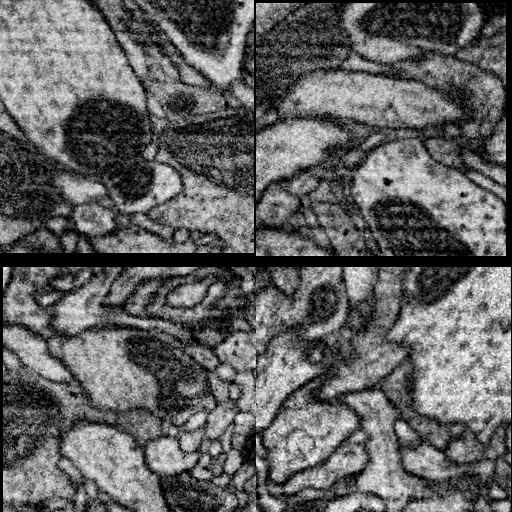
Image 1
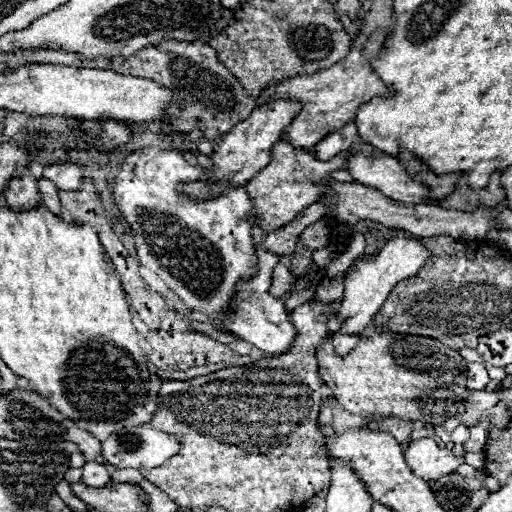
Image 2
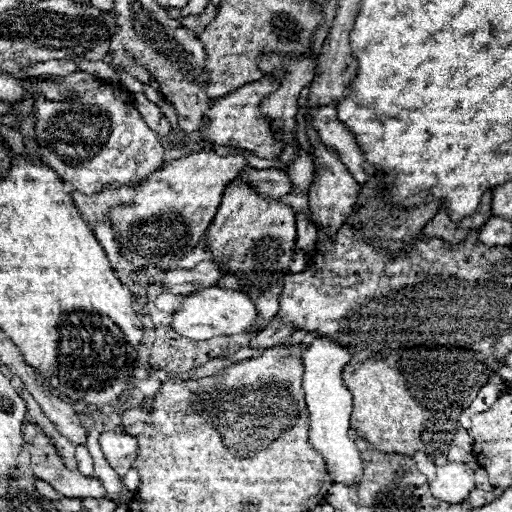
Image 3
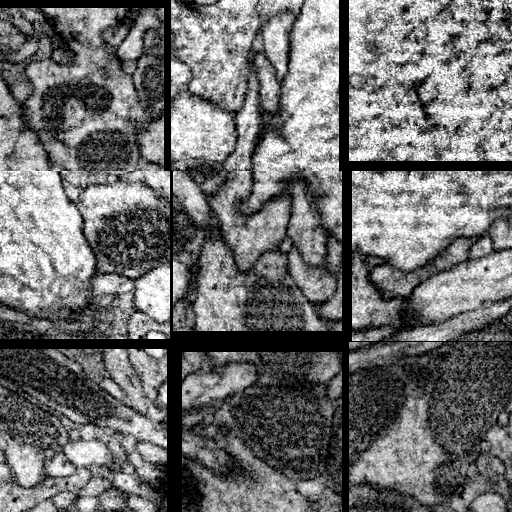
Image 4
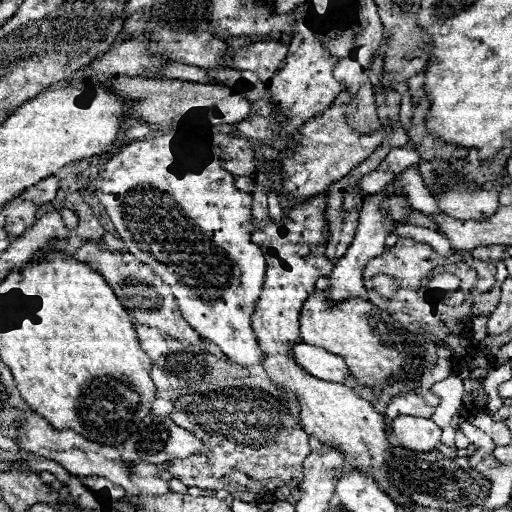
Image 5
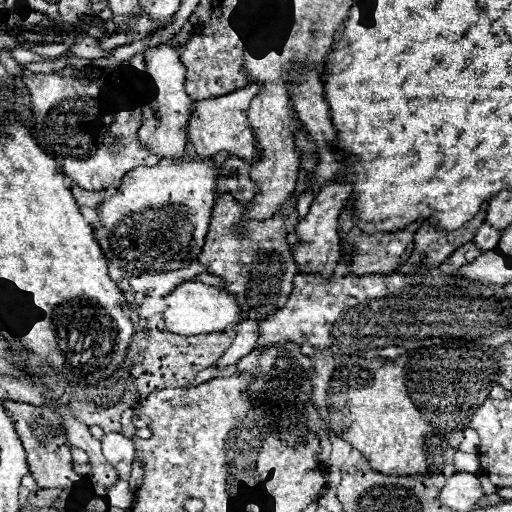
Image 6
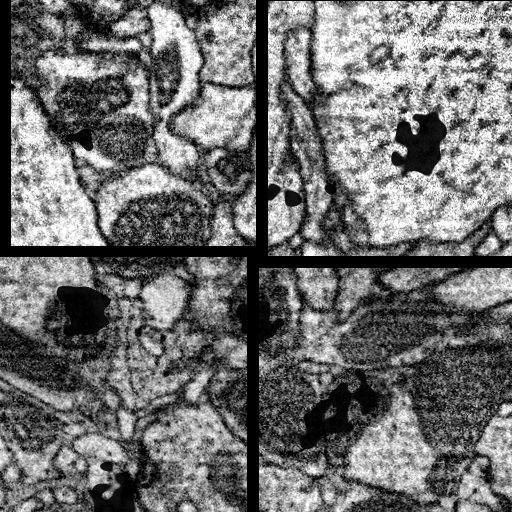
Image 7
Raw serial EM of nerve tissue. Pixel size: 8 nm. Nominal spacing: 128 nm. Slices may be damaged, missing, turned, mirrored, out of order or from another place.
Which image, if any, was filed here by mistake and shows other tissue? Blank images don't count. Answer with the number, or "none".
none

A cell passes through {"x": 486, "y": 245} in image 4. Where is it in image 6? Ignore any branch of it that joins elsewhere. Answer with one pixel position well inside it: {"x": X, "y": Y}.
{"x": 488, "y": 238}

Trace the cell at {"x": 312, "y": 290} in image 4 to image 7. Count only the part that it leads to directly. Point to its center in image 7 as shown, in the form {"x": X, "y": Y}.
{"x": 317, "y": 279}

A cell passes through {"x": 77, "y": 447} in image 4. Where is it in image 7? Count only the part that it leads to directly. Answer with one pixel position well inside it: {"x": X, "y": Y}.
{"x": 91, "y": 445}

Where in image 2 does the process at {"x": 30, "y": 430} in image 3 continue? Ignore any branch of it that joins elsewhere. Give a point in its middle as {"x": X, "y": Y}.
{"x": 120, "y": 500}

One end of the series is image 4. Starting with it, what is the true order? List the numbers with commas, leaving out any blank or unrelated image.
4, 7, 6, 3, 2, 1, 5

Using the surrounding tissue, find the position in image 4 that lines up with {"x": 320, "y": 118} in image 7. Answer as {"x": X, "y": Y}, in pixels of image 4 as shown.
{"x": 306, "y": 117}

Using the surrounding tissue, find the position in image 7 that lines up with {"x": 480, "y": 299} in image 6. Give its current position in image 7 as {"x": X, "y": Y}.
{"x": 483, "y": 310}

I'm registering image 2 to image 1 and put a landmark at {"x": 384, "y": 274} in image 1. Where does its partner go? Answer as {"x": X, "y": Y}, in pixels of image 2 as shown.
{"x": 385, "y": 7}

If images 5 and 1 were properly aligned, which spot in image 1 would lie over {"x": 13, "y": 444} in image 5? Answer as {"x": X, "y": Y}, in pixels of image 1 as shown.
{"x": 10, "y": 185}

